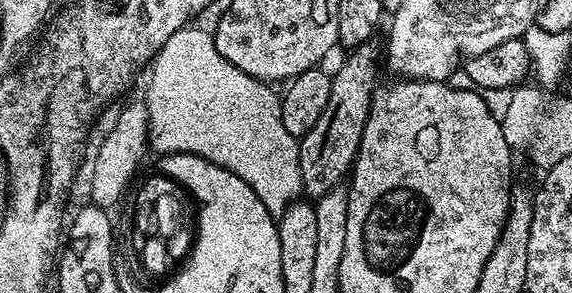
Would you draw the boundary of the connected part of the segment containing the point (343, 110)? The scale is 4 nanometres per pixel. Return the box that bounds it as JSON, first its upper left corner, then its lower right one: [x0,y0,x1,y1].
[300,43,377,199]

